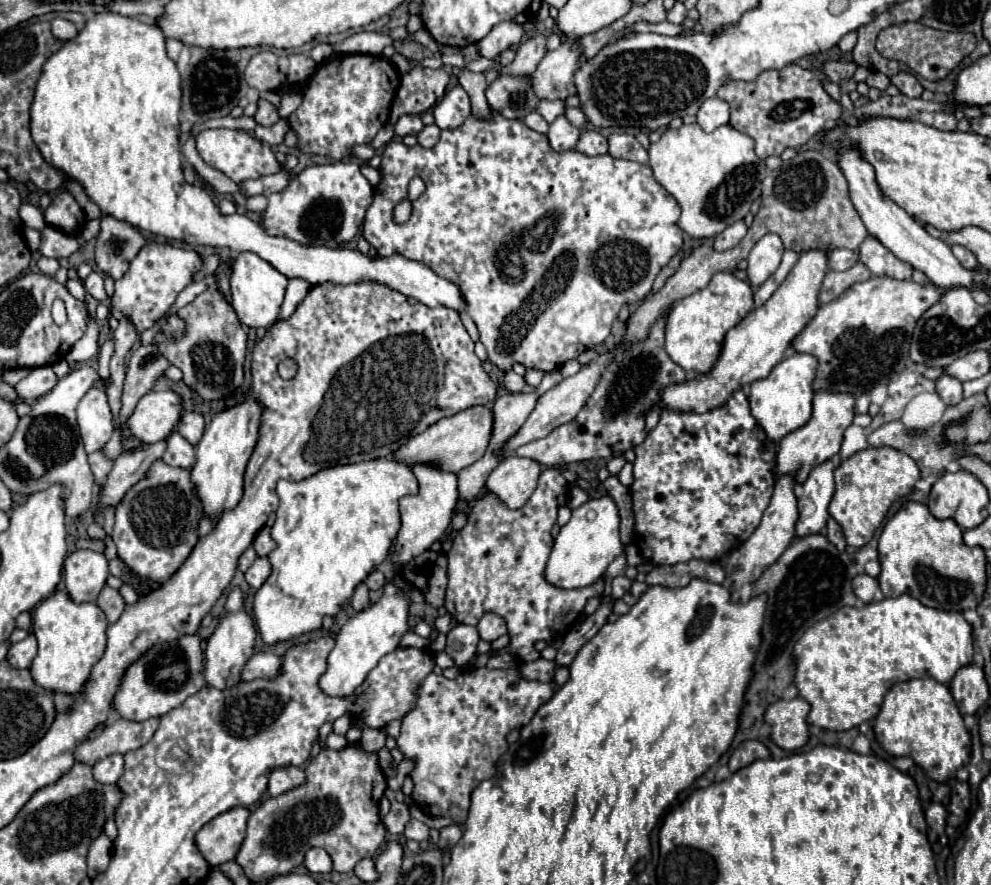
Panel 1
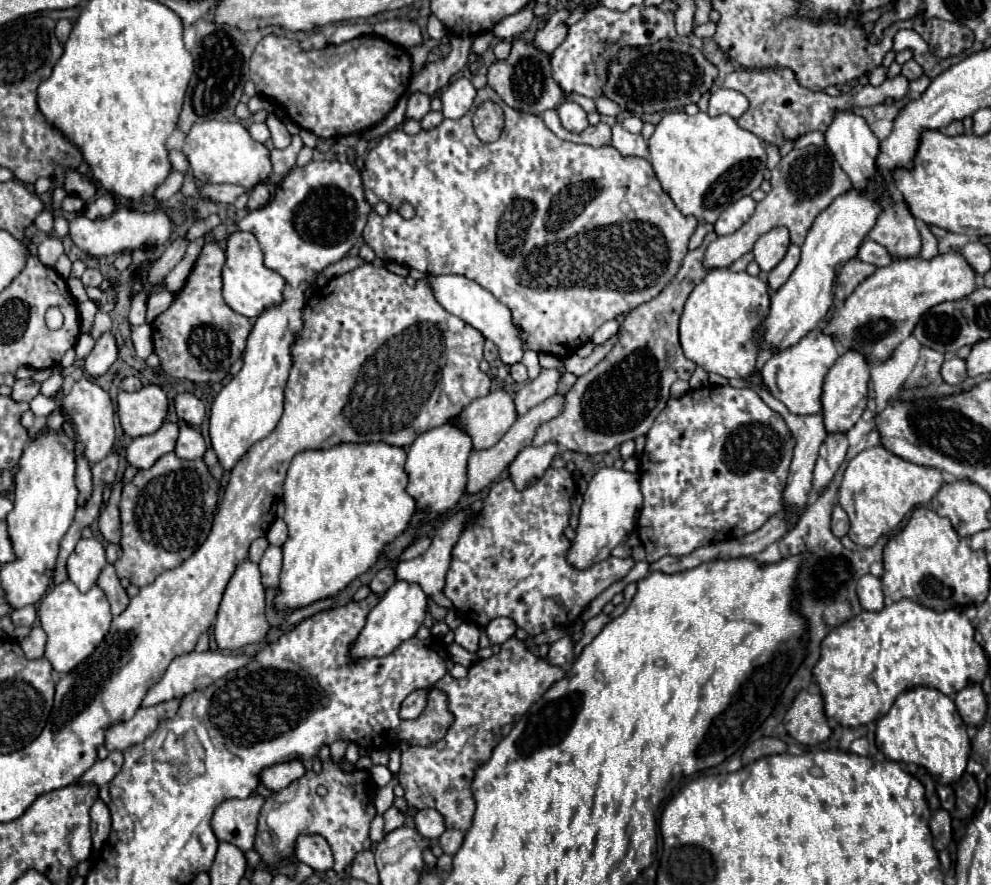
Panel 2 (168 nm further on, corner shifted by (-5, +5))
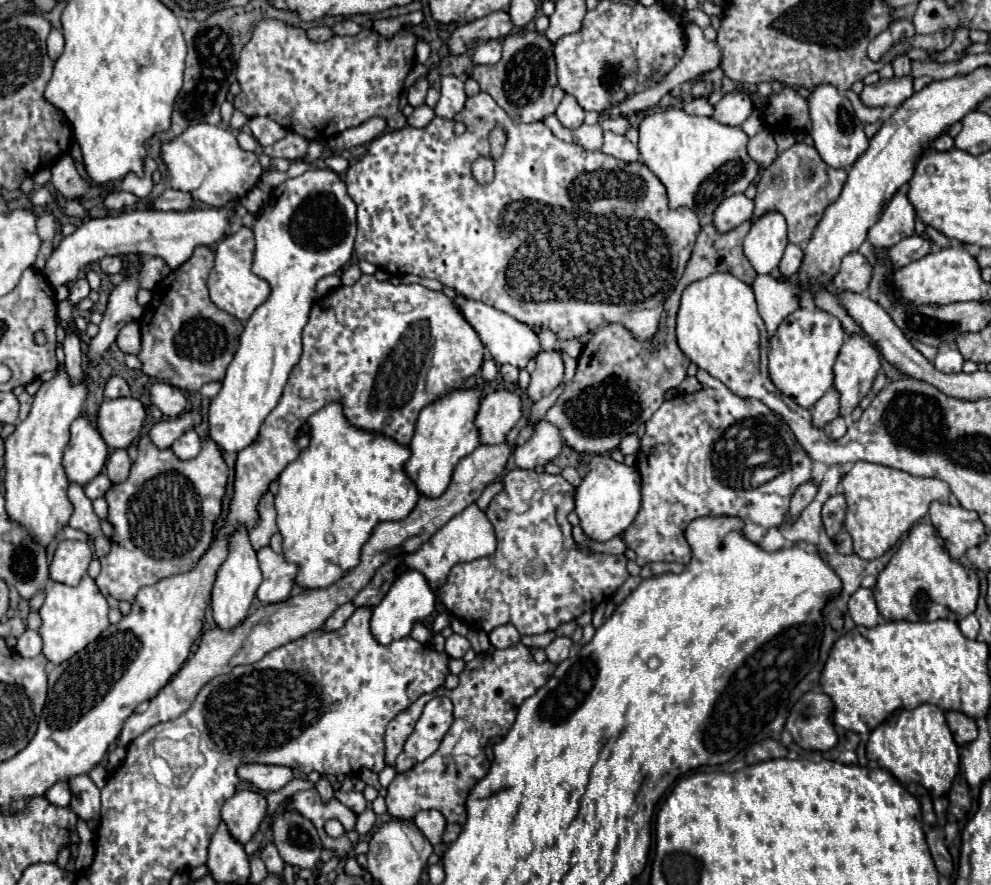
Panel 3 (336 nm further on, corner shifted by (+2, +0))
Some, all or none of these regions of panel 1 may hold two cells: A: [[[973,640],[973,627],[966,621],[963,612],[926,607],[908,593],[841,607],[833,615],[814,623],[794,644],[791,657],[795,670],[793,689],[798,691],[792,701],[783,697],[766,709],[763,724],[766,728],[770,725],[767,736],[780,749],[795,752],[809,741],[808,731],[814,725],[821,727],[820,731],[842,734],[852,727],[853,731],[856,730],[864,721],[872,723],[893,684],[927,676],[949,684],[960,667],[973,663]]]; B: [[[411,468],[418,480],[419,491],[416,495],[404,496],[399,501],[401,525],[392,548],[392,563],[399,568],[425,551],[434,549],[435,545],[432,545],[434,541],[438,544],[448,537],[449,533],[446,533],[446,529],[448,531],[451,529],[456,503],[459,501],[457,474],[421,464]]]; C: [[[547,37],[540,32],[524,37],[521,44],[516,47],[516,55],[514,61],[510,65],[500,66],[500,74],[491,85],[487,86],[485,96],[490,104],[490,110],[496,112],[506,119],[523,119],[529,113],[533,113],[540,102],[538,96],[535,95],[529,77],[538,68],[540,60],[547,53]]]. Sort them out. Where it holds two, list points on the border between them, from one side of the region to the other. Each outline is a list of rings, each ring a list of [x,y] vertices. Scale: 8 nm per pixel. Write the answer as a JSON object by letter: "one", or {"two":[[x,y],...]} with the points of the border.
{"A":{"two":[[796,695],[803,698],[809,705],[810,708],[805,721],[811,727]]},"B":"one","C":{"two":[[499,75],[517,75],[528,78]]}}

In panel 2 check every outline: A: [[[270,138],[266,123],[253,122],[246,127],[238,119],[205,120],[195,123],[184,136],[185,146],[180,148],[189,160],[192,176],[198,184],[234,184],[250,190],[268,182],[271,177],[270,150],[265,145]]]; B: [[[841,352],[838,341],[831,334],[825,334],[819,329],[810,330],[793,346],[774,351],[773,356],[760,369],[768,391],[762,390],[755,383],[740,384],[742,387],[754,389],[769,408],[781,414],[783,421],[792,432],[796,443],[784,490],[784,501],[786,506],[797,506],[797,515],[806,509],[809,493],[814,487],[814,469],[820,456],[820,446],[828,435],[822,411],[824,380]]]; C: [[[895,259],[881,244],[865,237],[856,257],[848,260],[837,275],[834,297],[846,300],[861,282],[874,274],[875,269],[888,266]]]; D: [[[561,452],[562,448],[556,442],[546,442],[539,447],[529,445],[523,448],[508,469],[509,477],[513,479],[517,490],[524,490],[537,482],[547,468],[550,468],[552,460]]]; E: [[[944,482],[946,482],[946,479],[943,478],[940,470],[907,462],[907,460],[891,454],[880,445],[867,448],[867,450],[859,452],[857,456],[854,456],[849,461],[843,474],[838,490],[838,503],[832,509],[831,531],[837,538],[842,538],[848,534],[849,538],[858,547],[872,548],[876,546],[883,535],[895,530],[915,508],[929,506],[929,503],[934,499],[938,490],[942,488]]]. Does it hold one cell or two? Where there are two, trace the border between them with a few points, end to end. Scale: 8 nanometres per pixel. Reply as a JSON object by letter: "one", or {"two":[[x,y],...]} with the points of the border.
{"A":{"two":[[248,127],[248,133],[254,139],[264,144]]},"B":{"two":[[767,391],[793,413],[802,415],[821,411]]},"C":{"two":[[855,257],[867,261],[878,266]]},"D":"one","E":{"two":[[838,503],[848,518],[848,533]]}}

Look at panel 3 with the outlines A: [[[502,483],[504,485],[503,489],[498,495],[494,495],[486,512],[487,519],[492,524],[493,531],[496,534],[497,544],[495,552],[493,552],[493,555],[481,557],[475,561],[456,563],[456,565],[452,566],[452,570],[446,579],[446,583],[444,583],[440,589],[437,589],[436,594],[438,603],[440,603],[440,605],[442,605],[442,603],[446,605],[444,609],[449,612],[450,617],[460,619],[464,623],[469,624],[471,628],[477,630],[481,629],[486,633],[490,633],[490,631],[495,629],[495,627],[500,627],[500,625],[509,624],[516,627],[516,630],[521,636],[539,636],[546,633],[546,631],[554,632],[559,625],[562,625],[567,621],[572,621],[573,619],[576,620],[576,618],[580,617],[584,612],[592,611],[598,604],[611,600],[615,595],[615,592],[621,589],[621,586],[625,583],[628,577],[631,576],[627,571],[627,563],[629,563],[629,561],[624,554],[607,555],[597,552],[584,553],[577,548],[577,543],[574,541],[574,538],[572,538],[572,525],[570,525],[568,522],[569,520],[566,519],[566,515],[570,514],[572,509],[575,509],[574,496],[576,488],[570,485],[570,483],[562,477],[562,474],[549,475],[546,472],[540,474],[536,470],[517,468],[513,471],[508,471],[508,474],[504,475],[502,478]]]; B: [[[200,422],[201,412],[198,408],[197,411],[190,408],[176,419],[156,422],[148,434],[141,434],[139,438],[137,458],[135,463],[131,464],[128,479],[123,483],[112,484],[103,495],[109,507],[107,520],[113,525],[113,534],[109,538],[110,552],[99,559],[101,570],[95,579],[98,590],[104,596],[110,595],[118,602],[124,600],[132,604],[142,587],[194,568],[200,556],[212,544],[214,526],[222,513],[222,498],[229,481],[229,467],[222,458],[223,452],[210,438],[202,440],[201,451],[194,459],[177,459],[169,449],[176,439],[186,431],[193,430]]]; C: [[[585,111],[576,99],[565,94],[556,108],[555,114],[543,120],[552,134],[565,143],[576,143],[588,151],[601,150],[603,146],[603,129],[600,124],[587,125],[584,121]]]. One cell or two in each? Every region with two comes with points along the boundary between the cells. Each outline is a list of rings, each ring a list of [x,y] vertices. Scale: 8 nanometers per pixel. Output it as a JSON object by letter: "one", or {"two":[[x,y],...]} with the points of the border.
{"A":"one","B":{"two":[[147,434],[149,440],[157,448],[168,448]]},"C":{"two":[[555,114],[556,118],[568,129],[574,129],[584,124]]}}

